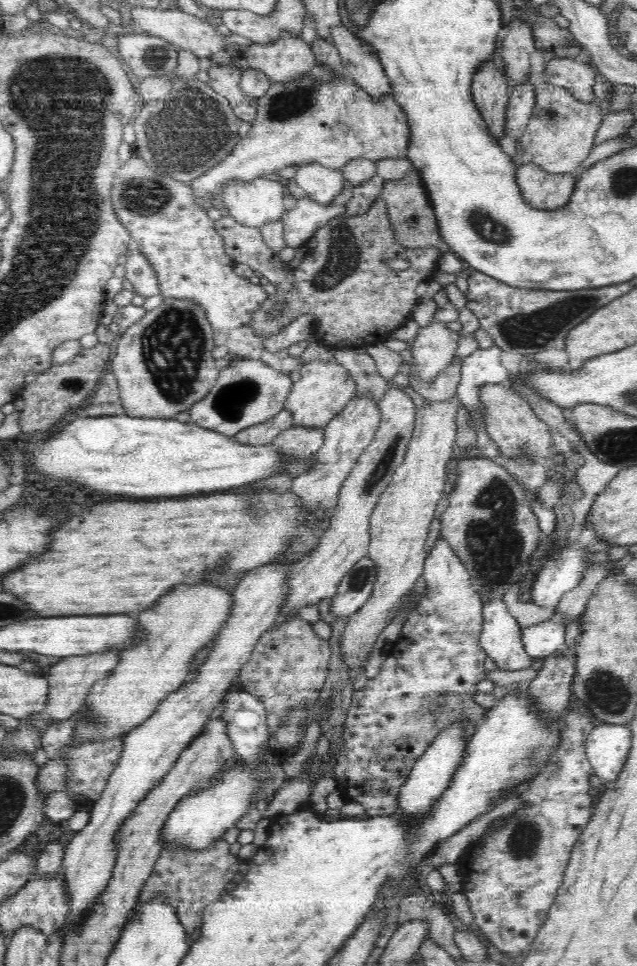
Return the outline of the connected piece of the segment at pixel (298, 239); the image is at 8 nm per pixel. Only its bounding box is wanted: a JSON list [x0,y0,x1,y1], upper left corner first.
[283,197,346,247]

